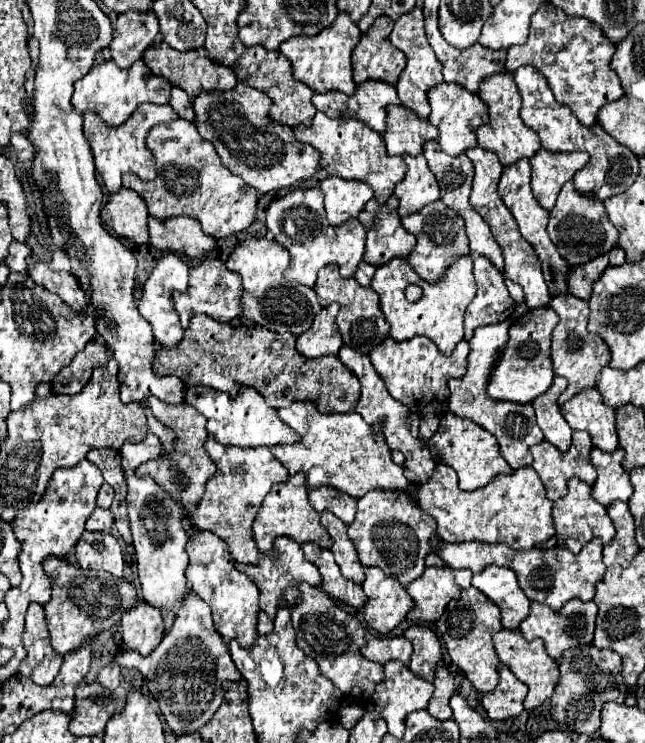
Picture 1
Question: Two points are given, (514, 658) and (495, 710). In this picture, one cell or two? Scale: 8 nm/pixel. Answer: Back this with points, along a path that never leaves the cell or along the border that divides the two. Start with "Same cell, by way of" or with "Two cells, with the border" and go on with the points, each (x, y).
Two cells, with the border (499, 662), (508, 666), (510, 671), (527, 686), (527, 695), (523, 702), (526, 712)

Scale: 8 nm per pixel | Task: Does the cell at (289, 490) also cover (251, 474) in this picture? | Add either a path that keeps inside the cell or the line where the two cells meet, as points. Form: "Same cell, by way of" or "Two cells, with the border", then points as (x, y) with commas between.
Two cells, with the border (259, 552), (252, 531), (254, 519), (272, 487), (275, 484), (287, 481), (289, 476)

